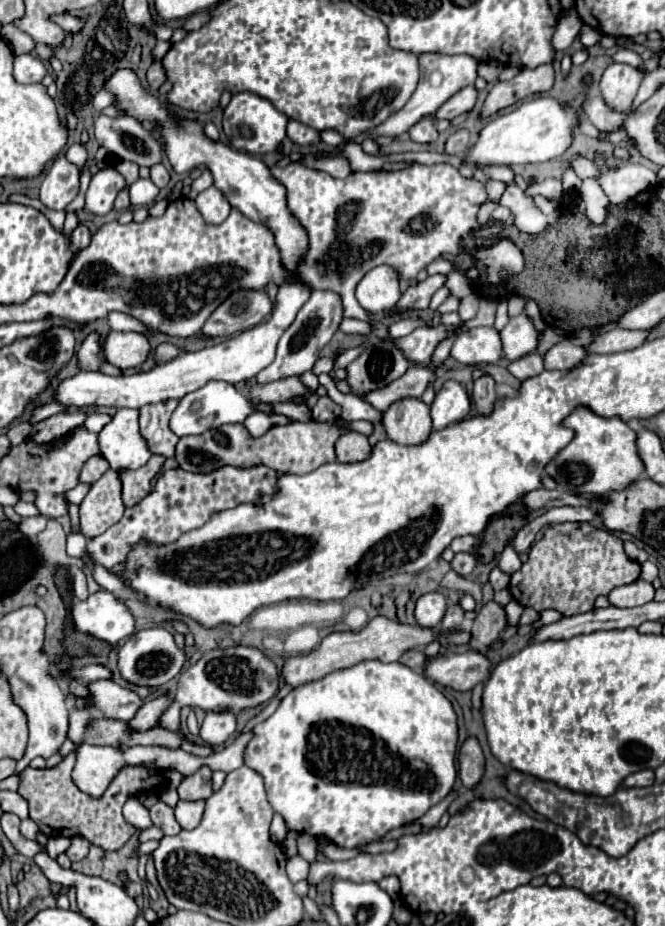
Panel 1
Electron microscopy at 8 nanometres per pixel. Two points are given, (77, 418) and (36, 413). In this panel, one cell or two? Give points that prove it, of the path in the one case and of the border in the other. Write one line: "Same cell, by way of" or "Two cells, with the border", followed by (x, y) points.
Two cells, with the border (33, 427), (39, 424), (39, 422), (46, 420), (48, 417), (54, 416), (59, 412), (64, 412), (66, 409)

